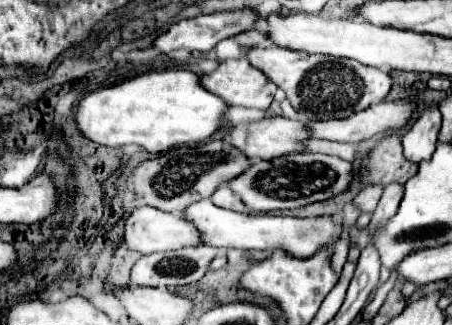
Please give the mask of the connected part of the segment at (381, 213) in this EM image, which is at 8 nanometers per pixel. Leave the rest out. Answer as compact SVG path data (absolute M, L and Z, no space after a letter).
M391 182L385 186L383 196L381 196L381 200L373 212L373 218L371 218L373 224L385 224L385 220L389 220L397 212L403 190L405 190L403 184L397 184L397 182Z

